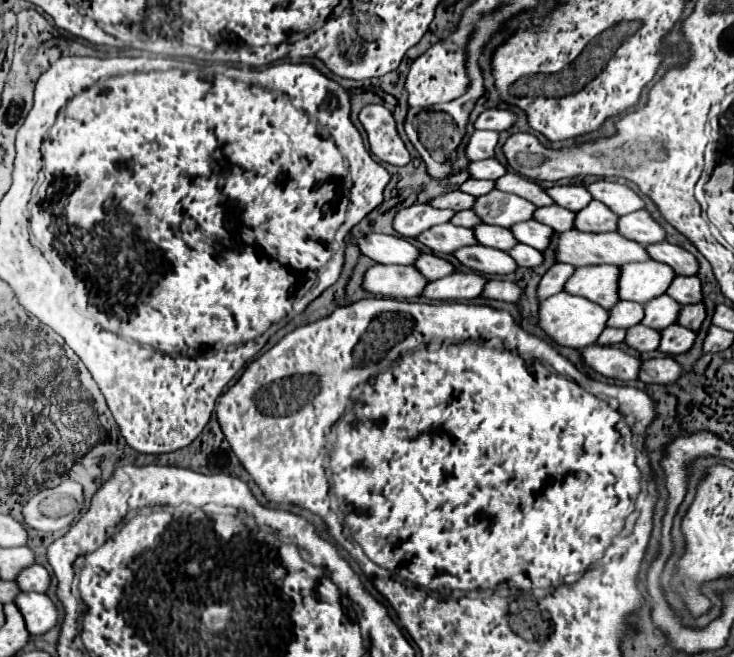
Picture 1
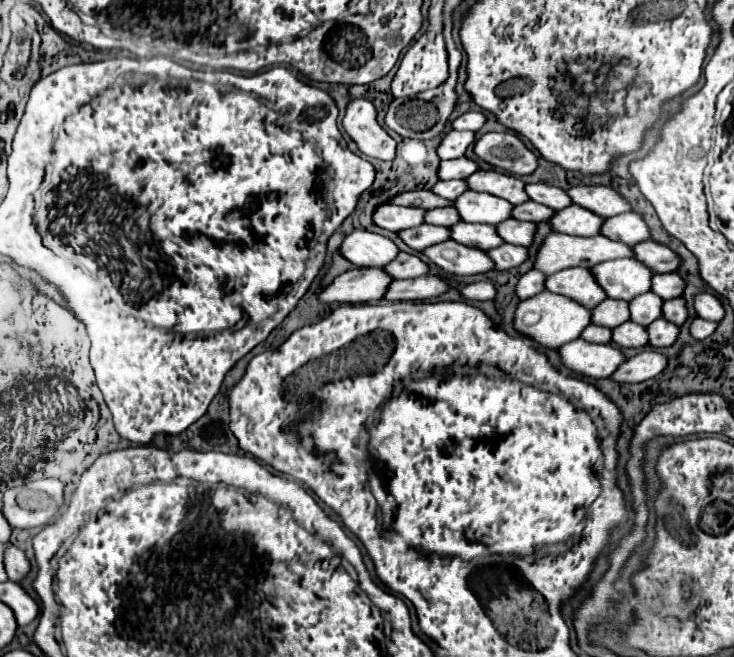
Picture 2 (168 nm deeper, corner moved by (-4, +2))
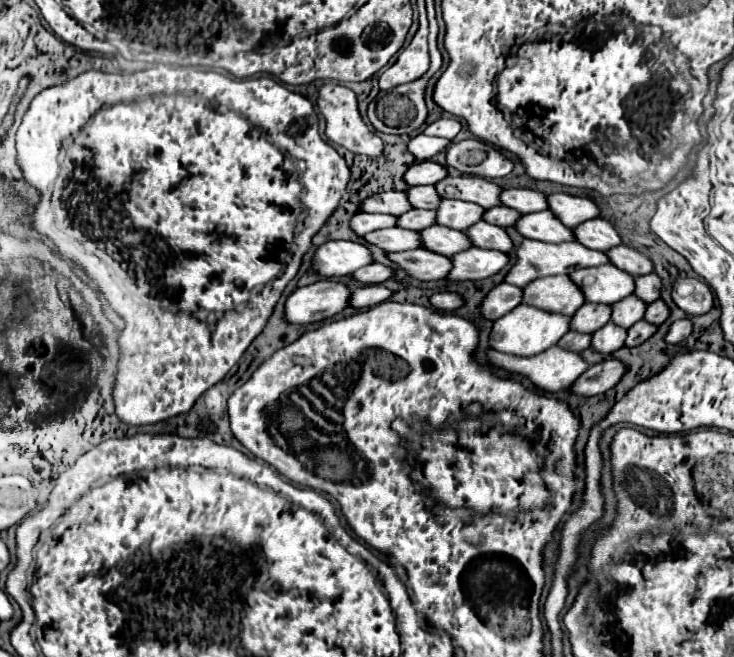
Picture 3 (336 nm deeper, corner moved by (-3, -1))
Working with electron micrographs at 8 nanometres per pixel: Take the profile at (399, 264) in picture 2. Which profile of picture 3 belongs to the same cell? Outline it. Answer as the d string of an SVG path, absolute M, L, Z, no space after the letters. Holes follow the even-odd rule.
M369 264L367 268L359 268L359 272L355 272L353 276L365 284L383 284L387 282L389 278L393 278L395 270L391 266L385 266L385 264Z

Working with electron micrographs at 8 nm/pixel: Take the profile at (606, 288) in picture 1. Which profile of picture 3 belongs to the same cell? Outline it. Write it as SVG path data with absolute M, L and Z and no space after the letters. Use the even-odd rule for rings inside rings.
M547 276L523 288L523 304L573 316L585 304L585 296L569 276Z

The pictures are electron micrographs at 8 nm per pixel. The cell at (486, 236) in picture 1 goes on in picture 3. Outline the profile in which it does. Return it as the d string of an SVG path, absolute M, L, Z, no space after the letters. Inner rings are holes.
M441 224L421 230L421 236L423 236L425 248L431 248L433 252L443 252L445 256L455 256L463 250L473 248L473 242L465 232L459 232L455 228L447 228Z

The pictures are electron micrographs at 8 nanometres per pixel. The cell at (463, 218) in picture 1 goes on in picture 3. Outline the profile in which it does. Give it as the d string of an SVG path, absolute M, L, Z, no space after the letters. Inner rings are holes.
M411 210L411 212L401 214L397 226L399 228L405 228L405 226L431 226L431 224L435 224L435 218L437 218L437 214L433 210Z

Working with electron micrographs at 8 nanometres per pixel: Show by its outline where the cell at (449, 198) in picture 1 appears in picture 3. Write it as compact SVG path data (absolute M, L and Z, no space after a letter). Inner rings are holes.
M381 192L367 198L361 204L361 212L379 212L379 214L405 214L413 206L407 198L407 192Z

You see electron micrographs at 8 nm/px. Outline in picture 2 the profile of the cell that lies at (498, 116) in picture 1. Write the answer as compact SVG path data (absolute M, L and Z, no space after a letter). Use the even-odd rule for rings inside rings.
M468 111L468 113L460 115L460 117L456 117L450 127L456 129L456 131L478 131L478 129L484 125L484 121L486 121L486 119L484 119L482 113Z

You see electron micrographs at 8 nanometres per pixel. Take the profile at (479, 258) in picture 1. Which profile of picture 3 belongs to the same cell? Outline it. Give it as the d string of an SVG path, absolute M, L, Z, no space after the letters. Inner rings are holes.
M427 248L389 254L389 258L417 280L445 280L453 268L451 258Z

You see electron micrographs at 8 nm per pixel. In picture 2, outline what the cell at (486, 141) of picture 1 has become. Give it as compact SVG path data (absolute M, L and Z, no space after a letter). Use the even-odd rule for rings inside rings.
M446 131L440 137L440 143L436 147L436 153L440 159L456 159L462 157L464 151L474 143L474 133L472 131Z

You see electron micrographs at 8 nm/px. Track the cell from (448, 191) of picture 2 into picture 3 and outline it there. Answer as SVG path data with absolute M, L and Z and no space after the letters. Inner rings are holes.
M413 186L409 188L409 200L415 208L427 208L427 210L437 210L441 204L441 196L435 186Z

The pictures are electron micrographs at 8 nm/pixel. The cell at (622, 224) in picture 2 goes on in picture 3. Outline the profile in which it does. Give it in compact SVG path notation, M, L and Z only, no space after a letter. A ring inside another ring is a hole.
M595 218L595 220L587 220L585 224L579 224L575 228L575 234L581 244L587 244L587 248L591 248L591 244L607 244L607 246L599 246L599 250L603 250L609 248L609 244L611 248L623 244L623 238L617 232L615 224L611 224L605 218Z

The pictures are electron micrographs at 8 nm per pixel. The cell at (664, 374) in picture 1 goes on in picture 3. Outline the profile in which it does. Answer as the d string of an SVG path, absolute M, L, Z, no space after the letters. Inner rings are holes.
M609 358L601 364L595 364L593 368L589 368L587 376L581 376L571 390L581 396L603 394L603 392L615 388L615 384L619 384L619 380L625 374L627 374L627 364L623 364L621 360Z

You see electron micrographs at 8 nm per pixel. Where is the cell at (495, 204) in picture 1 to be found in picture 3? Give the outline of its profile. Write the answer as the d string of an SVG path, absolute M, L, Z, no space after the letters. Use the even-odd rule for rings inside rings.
M443 200L443 204L437 208L437 224L455 228L455 230L467 230L473 224L483 220L483 214L487 210L473 202L463 200Z

